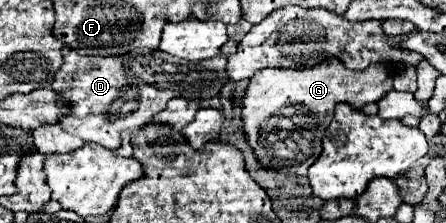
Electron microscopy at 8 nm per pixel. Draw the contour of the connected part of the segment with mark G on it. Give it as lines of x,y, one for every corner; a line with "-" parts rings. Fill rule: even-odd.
328,58
302,70
258,70
242,100
242,128
248,136
248,144
256,150
256,156
266,168
306,176
310,164
322,152
322,138
332,122
334,106
338,102
348,102
354,108
362,108
368,102
378,102
392,90
392,80
394,74
386,62
370,64
366,70
350,70
338,58

